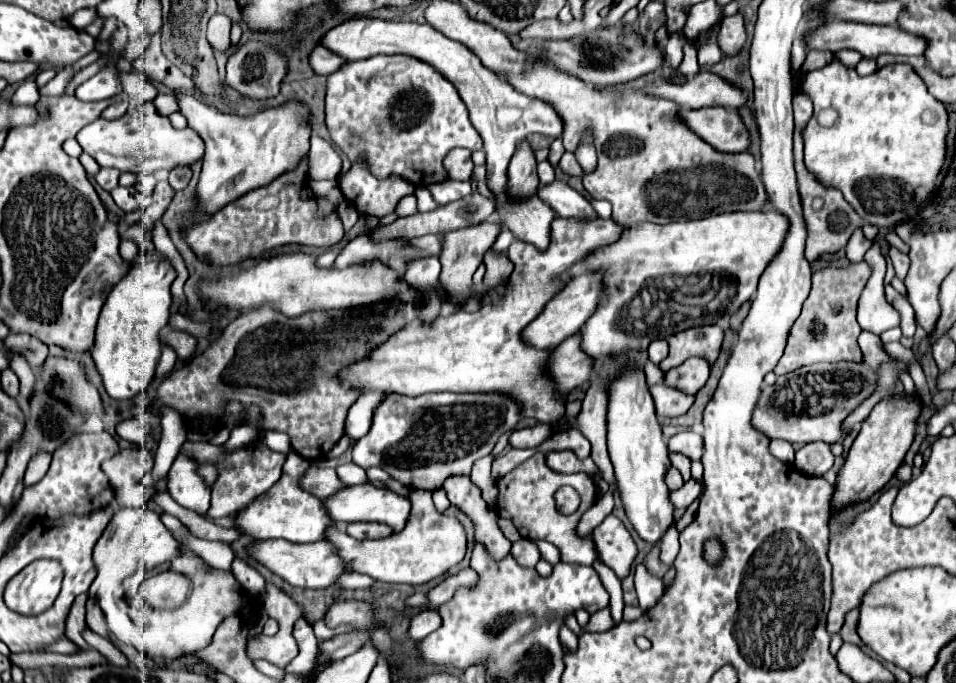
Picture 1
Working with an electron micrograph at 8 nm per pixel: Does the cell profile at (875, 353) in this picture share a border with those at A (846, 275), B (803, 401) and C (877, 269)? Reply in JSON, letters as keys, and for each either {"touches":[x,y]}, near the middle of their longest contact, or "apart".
{"A":{"touches":[860,346]},"B":{"touches":[868,366]},"C":{"touches":[871,332]}}

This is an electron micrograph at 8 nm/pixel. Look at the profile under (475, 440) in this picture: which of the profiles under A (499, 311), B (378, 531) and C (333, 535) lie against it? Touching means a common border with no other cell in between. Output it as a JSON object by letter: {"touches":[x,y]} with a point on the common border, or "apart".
{"A":{"touches":[461,392]},"B":"apart","C":{"touches":[422,489]}}

